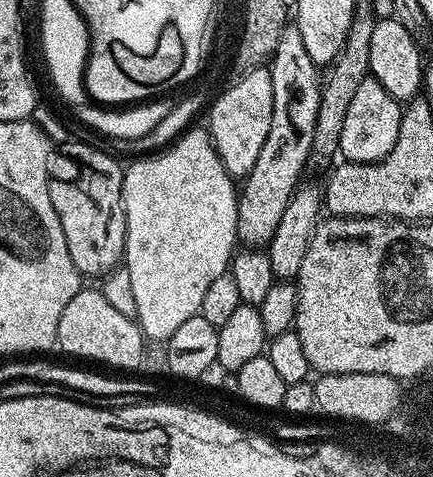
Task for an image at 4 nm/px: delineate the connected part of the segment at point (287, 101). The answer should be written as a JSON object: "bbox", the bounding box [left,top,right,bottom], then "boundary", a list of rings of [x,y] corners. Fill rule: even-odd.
{"bbox":[237,24,322,246],"boundary":[[[286,24],[279,35],[279,43],[267,65],[271,75],[271,128],[259,150],[259,159],[244,178],[237,199],[237,237],[246,246],[264,246],[275,235],[283,211],[297,186],[302,182],[301,172],[310,164],[316,117],[319,115],[322,74],[307,55],[303,35],[296,24]],[[245,185],[245,186],[244,186]]]}

